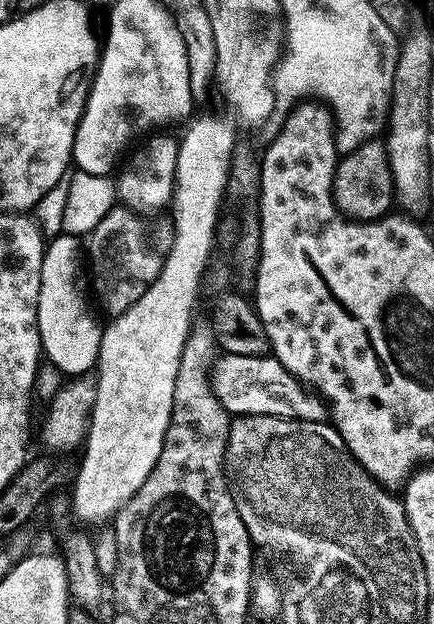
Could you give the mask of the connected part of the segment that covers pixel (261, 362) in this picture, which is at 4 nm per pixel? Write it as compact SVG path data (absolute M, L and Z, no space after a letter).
M225 353L224 355L218 356L216 360L213 361L211 365L211 382L213 394L216 397L219 395L219 387L225 387L225 385L231 383L231 381L235 383L237 379L239 379L239 381L247 379L247 381L251 381L251 383L259 383L259 379L265 379L265 381L261 381L261 389L265 389L265 399L263 399L263 403L259 405L257 415L291 417L294 421L322 420L322 402L318 400L316 396L310 395L301 382L285 370L283 363L279 363L276 357L272 355L252 357L251 355Z

